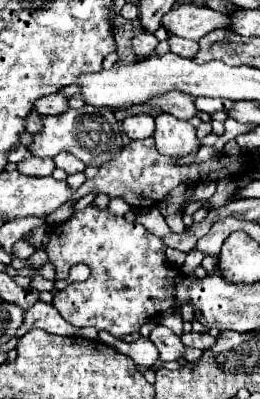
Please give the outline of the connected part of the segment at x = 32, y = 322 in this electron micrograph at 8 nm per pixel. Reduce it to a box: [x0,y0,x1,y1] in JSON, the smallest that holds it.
[16,300,98,340]

